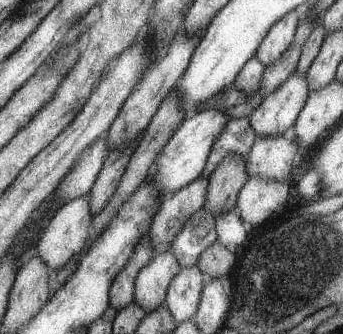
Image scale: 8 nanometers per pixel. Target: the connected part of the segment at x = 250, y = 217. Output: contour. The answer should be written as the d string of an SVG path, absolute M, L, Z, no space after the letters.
M252 175L240 191L235 210L250 227L258 227L284 211L289 195L288 181L270 181Z

